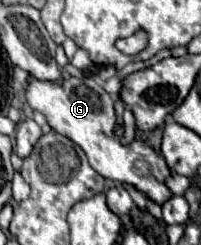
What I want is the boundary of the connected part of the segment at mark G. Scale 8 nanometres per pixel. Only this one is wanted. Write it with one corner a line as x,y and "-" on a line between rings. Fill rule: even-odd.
30,78
26,100
32,106
32,110
38,110
46,116
48,124
56,132
68,136
86,152
90,166
100,176
134,186
138,192
142,192
148,200
156,202
158,206
162,206
174,196
166,186
166,180
172,176
172,170
168,168
166,160
138,136
130,144
126,146
122,144
122,136
116,134
114,100
94,78
86,80
70,78
70,80
60,80
60,84
48,84

